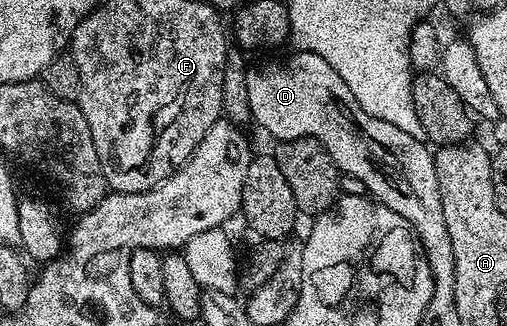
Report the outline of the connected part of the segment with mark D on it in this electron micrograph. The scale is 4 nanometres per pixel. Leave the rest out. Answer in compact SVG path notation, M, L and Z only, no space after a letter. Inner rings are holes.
M297 50L293 54L282 63L274 63L251 74L248 102L255 119L278 141L290 142L304 136L320 140L333 157L339 172L364 181L367 192L375 200L408 220L419 238L419 247L425 254L433 278L433 293L429 302L436 309L450 307L450 299L455 299L455 250L444 218L443 199L439 196L439 179L436 177L431 150L427 150L417 136L382 118L372 117L324 57L314 51Z

